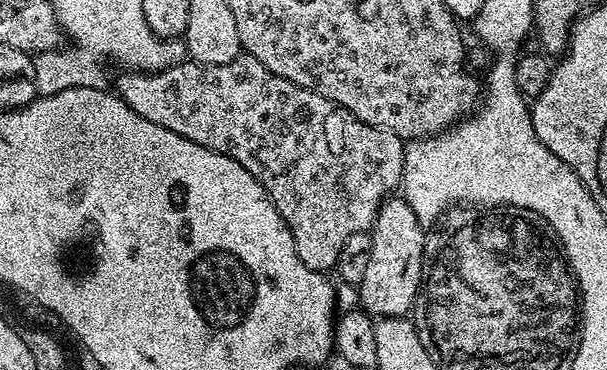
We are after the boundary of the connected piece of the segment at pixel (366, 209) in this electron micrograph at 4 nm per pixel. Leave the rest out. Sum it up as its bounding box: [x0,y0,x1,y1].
[115,55,406,273]

